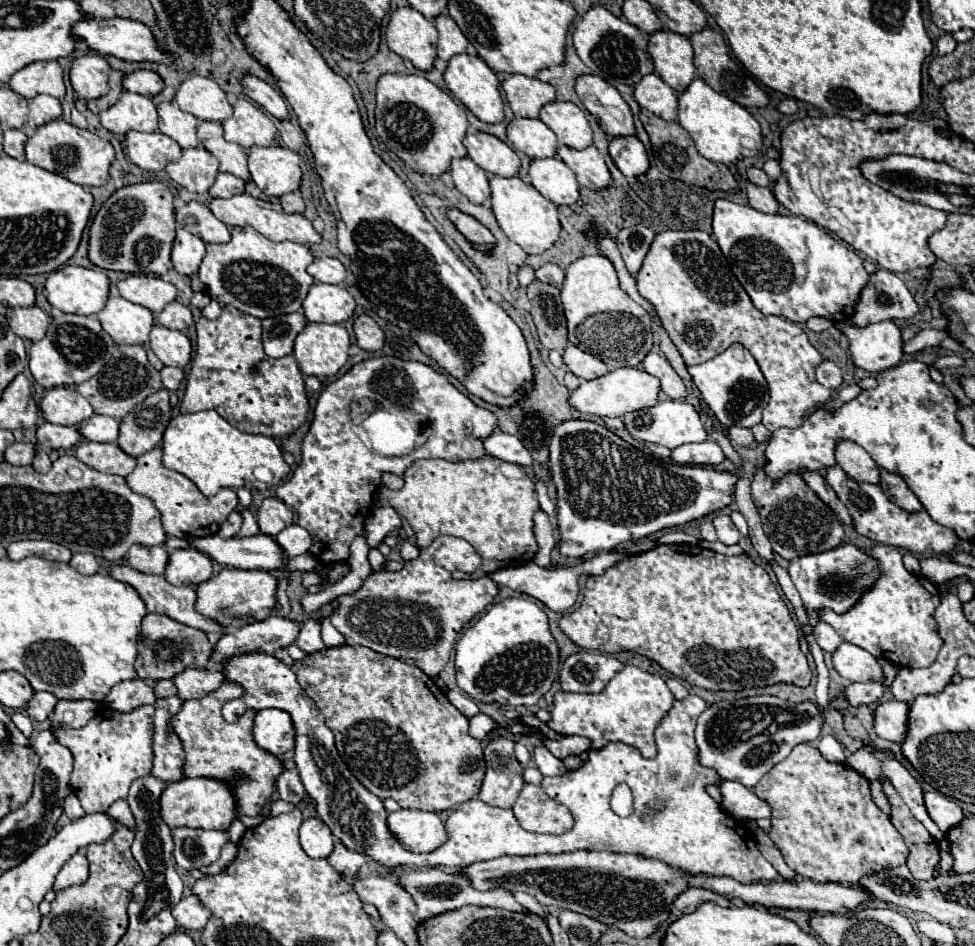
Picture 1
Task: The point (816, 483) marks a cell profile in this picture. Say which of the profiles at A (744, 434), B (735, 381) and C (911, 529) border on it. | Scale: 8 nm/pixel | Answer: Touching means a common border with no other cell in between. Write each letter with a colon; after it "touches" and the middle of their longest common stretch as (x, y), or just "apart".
A: apart
B: apart
C: touches (839, 499)

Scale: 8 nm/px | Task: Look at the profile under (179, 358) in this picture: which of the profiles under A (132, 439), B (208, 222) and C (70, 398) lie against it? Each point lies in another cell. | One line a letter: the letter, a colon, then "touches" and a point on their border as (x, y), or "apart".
A: apart
B: apart
C: apart

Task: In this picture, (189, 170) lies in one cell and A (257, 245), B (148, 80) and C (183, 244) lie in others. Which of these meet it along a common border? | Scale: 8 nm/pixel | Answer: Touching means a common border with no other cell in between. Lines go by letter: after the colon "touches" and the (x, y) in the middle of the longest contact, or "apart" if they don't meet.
A: apart
B: apart
C: apart

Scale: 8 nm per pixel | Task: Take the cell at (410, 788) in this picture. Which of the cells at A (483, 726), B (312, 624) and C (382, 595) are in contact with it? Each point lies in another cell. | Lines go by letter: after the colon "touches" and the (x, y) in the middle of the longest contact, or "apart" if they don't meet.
A: touches (470, 734)
B: touches (316, 651)
C: touches (393, 657)

